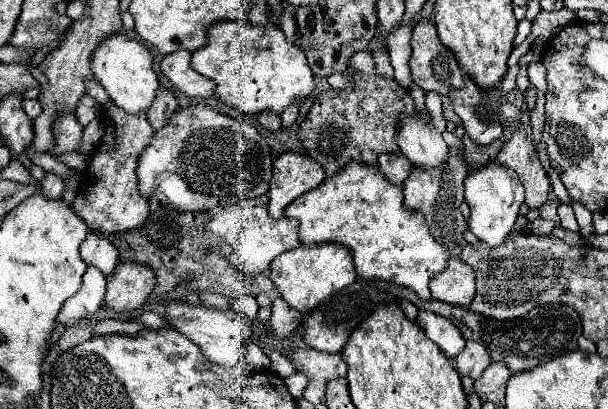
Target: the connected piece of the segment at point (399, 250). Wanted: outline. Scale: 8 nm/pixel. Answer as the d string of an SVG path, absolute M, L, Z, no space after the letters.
M350 164L346 172L338 176L326 178L318 188L298 196L288 208L286 218L294 218L300 224L300 242L306 246L312 244L342 244L350 250L356 274L364 280L386 280L398 286L406 286L418 294L420 300L430 300L430 280L446 268L446 250L430 236L426 222L422 216L414 216L414 212L406 212L402 204L402 190L390 184L380 168L366 168L366 164Z

